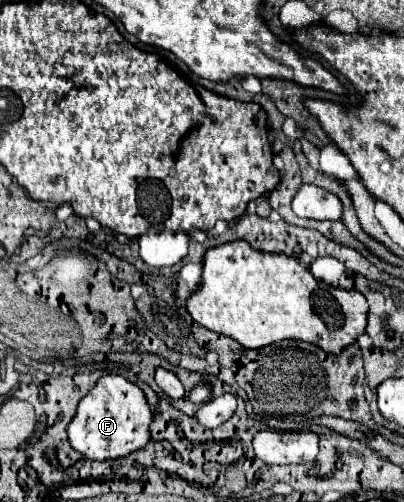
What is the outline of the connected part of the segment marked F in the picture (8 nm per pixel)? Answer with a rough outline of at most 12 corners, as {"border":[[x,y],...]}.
{"border":[[103,375],[67,427],[87,459],[119,459],[151,439],[143,391]]}

